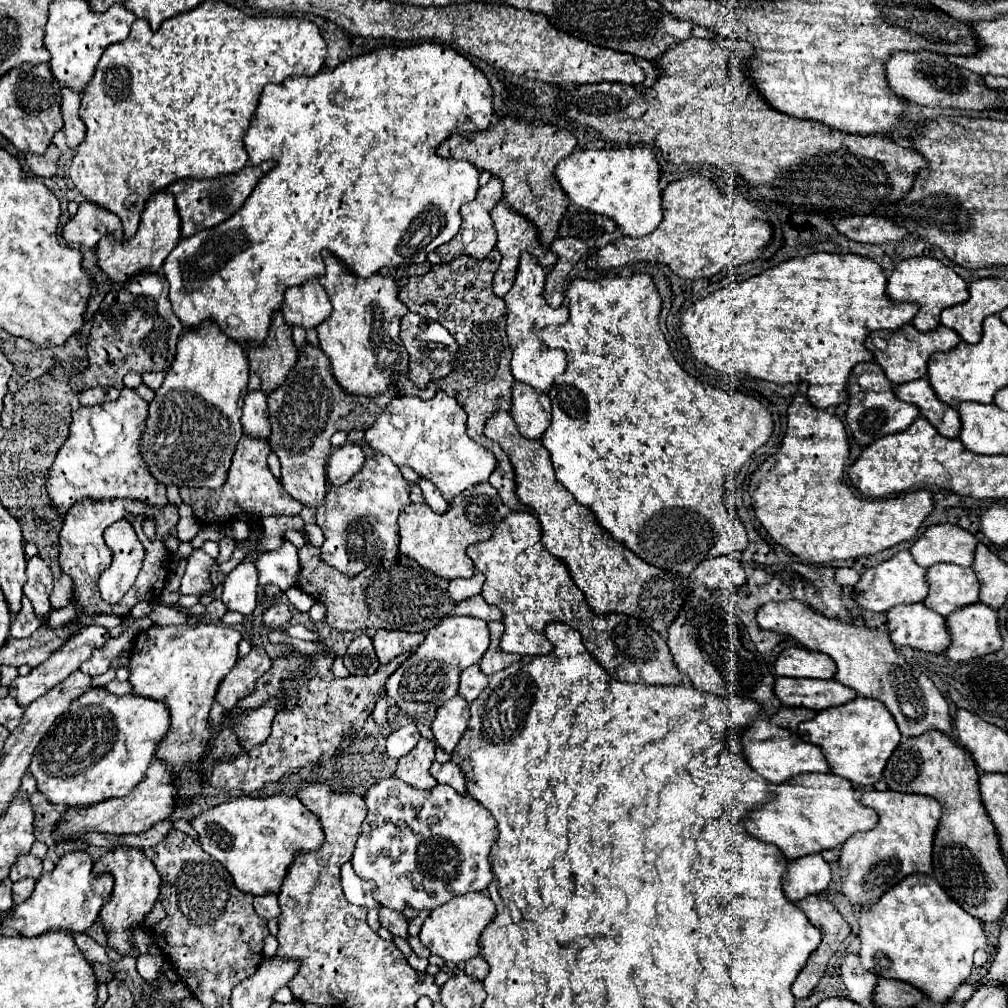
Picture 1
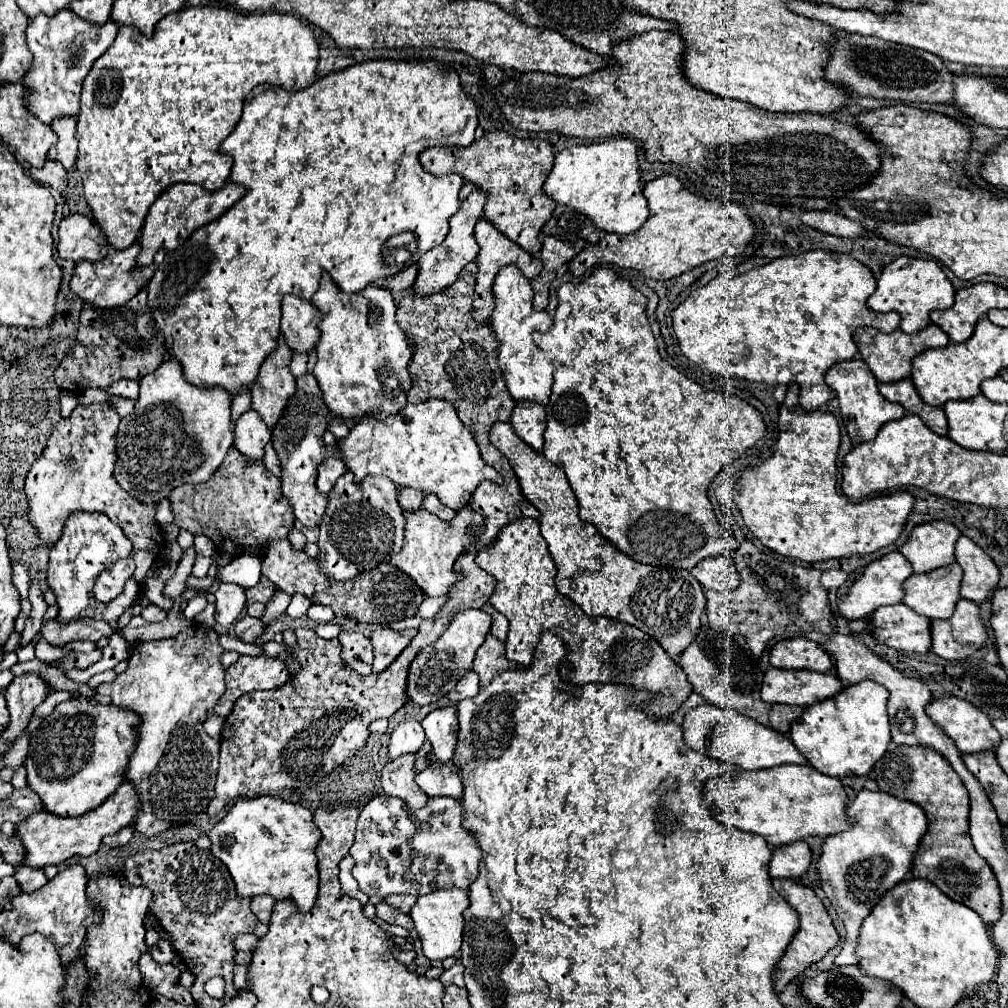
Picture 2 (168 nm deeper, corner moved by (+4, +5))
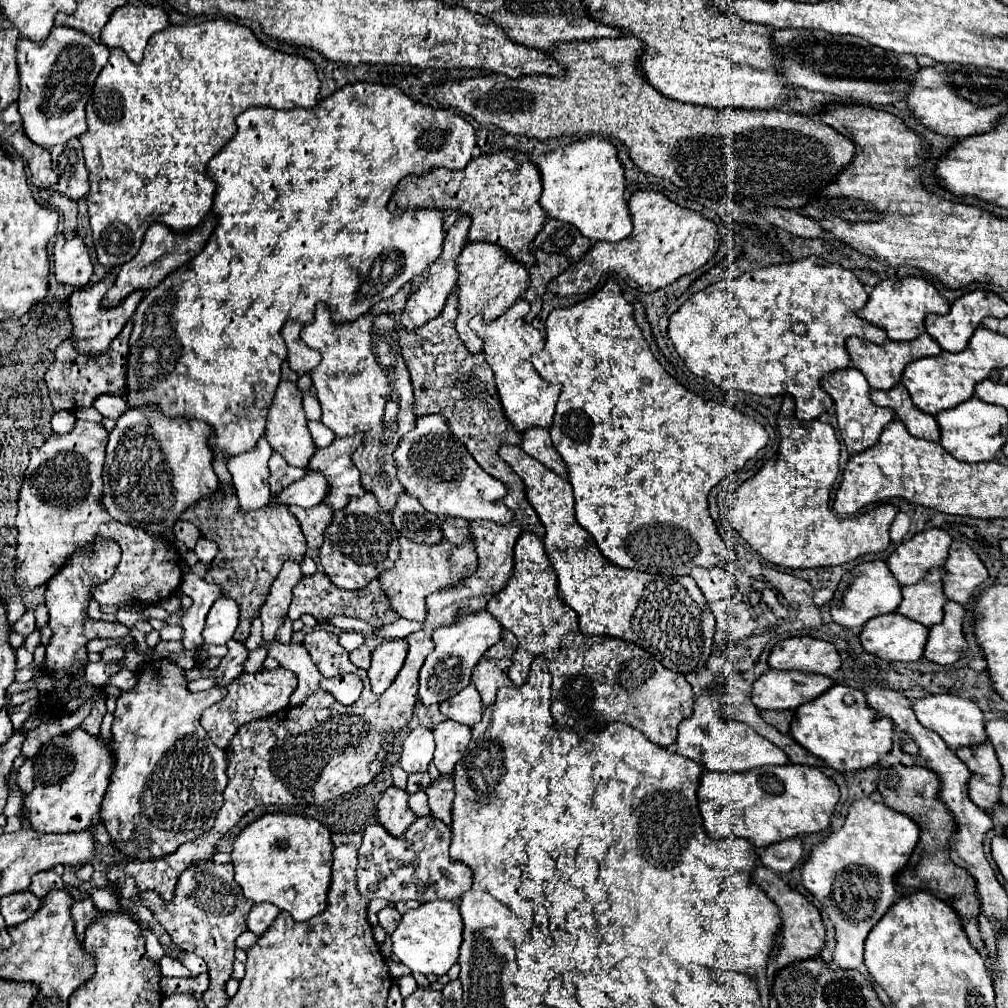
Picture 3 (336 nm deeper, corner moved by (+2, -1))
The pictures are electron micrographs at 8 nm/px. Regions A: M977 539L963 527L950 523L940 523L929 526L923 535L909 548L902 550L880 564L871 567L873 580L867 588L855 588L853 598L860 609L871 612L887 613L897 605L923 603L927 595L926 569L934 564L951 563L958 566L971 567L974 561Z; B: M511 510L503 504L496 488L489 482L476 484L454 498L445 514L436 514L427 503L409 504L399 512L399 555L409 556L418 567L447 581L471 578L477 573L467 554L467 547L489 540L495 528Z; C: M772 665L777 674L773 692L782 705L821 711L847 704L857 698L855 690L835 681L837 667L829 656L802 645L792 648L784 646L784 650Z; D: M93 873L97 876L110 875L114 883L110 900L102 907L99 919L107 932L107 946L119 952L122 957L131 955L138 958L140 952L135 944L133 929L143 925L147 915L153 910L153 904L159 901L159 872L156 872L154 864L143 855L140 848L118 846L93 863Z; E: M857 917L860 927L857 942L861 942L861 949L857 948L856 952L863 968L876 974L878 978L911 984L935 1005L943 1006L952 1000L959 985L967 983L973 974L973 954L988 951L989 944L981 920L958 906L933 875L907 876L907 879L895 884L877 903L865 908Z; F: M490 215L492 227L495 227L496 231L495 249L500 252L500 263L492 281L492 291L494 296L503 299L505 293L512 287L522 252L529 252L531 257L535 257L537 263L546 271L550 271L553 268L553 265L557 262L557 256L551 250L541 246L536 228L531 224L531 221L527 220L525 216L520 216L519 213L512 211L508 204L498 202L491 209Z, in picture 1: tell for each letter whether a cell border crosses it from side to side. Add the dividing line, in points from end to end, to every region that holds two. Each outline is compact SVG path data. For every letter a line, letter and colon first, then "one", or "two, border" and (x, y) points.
A: two, border (908, 550), (910, 555), (926, 568)
B: one
C: two, border (777, 675), (805, 677), (833, 679)
D: one
E: one
F: one

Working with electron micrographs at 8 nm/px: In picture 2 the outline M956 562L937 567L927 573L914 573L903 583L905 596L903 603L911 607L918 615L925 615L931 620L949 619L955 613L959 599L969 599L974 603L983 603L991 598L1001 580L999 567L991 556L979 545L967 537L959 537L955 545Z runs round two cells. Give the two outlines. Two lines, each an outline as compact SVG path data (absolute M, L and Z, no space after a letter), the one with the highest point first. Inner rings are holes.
M959 537L955 545L956 563L963 569L960 595L974 603L991 598L1001 580L999 567L991 556L967 537Z
M956 562L937 567L927 573L914 573L903 583L905 596L902 602L911 607L918 615L925 615L931 620L949 619L955 613L956 603L962 599L960 595L962 574L963 569Z

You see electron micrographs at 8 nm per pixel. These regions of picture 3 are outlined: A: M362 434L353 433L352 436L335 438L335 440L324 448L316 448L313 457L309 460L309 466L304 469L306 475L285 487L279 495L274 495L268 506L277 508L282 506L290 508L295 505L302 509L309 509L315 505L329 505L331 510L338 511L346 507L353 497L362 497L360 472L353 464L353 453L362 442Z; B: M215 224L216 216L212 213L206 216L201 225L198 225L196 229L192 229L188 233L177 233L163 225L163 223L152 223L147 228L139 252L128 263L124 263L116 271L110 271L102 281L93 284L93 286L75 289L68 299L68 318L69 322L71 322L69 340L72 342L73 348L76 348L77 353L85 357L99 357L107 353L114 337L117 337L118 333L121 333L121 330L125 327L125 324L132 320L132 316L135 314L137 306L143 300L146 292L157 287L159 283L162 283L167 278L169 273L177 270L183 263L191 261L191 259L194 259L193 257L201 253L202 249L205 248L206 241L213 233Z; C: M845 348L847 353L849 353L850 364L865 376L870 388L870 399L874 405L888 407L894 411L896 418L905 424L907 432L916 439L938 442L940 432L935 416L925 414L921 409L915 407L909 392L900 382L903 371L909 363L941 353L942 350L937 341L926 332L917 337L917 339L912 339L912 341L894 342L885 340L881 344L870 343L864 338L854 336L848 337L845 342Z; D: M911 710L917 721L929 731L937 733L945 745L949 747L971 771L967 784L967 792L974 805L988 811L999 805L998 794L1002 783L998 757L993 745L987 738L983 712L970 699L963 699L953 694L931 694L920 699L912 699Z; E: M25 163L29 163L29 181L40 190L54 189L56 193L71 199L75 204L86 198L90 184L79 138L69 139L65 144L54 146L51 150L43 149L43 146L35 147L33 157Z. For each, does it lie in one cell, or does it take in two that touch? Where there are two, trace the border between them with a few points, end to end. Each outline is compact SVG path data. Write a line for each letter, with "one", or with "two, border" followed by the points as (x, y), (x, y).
A: two, border (306, 474), (318, 472), (324, 476), (327, 482), (327, 492), (322, 503)
B: two, border (115, 271), (111, 286), (102, 296), (103, 307), (115, 306), (135, 290), (145, 292)
C: two, border (900, 382), (886, 390), (870, 390)
D: two, border (987, 740), (979, 744), (959, 747), (955, 751)
E: two, border (50, 150), (50, 165), (52, 171), (58, 177), (53, 188)

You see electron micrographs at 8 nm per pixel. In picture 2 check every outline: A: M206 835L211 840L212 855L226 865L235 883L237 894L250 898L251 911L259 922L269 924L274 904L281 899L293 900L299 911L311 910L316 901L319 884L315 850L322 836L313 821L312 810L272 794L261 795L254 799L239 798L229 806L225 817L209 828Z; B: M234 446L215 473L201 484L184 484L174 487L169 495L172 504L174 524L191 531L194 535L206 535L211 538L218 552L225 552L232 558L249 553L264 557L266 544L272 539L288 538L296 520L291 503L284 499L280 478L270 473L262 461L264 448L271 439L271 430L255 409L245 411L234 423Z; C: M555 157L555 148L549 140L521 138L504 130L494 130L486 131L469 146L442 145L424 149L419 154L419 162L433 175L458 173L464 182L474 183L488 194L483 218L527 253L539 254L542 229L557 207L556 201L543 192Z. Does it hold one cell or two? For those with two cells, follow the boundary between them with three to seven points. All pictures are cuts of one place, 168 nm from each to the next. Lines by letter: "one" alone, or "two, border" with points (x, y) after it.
A: two, border (250, 898), (255, 895), (268, 894), (276, 900)
B: two, border (233, 446), (248, 458), (261, 460)
C: one

